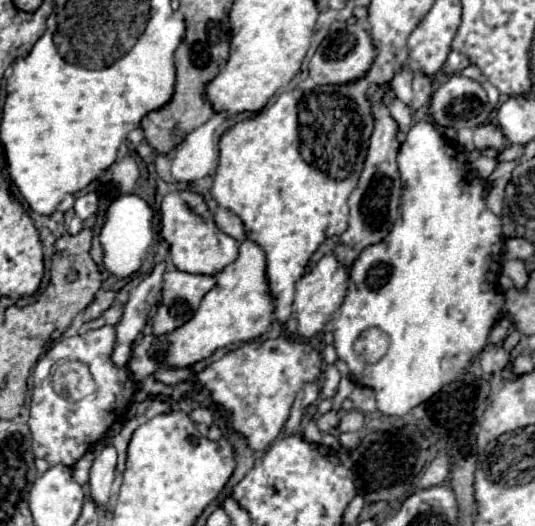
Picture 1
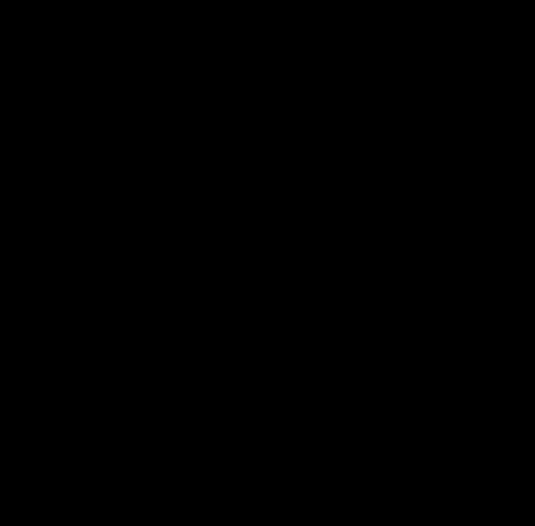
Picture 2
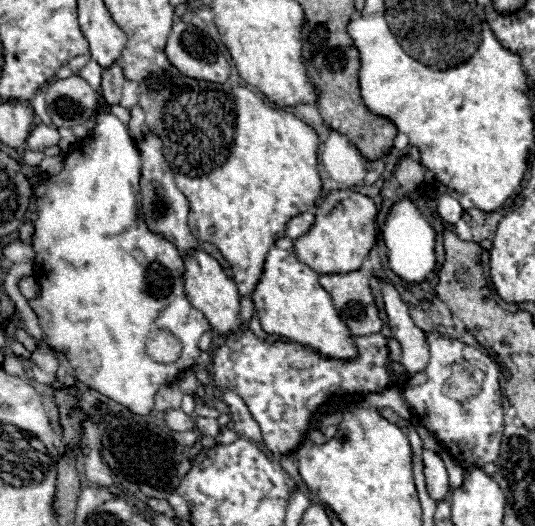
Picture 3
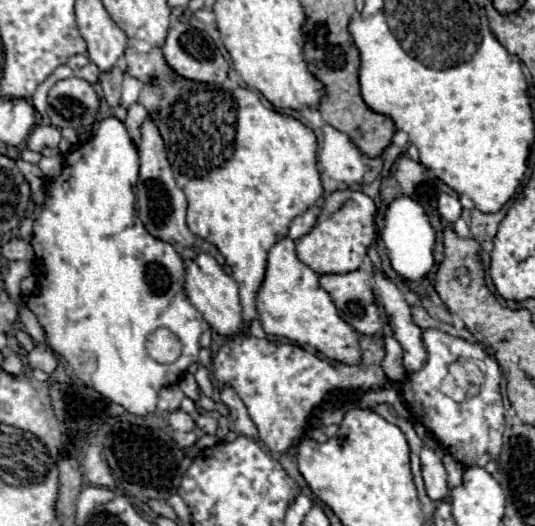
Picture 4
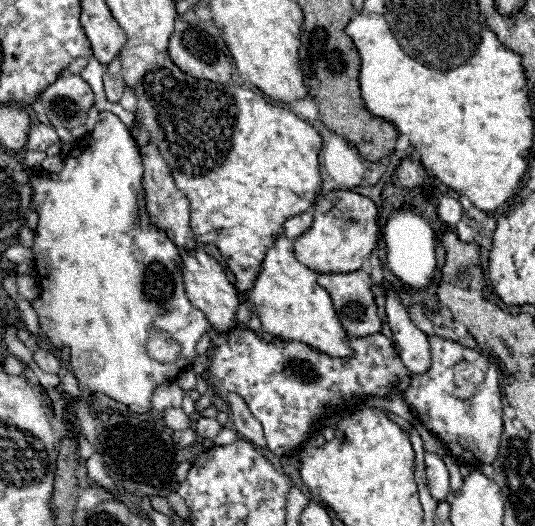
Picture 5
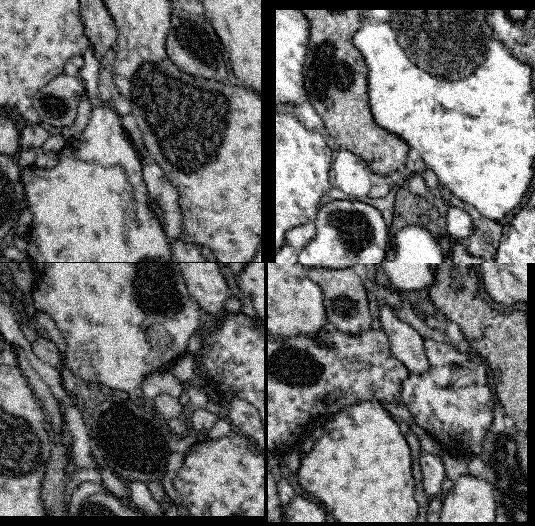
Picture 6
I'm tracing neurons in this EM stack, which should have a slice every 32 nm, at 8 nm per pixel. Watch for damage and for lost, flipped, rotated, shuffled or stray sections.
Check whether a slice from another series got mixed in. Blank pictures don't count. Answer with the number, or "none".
none

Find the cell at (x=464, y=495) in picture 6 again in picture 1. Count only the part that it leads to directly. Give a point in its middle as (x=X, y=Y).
(x=55, y=499)

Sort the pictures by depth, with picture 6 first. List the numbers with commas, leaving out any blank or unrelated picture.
6, 5, 3, 4, 1

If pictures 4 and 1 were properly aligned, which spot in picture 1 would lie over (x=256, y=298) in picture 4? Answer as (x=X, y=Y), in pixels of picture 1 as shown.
(x=278, y=298)

